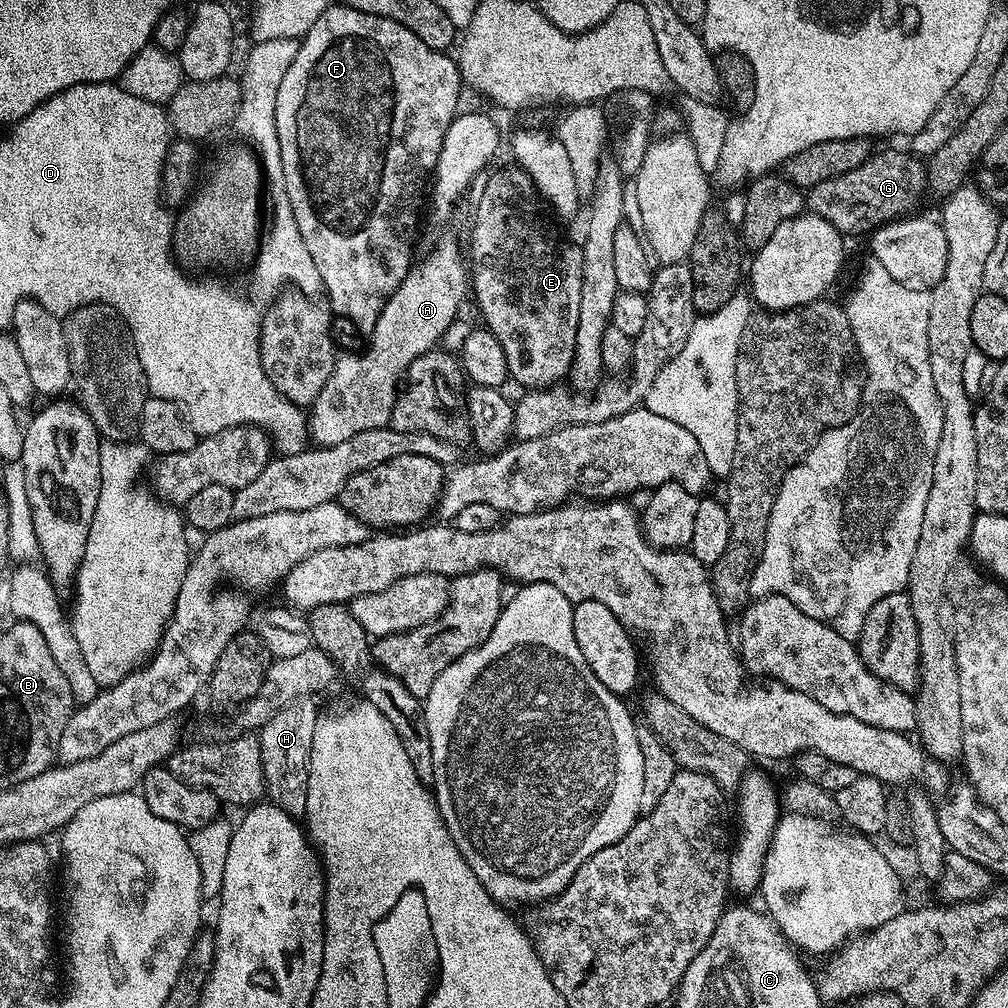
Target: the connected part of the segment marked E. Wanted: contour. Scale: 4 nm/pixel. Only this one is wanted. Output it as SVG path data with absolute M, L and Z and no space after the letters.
M518 166L511 167L498 169L485 182L476 200L476 213L472 216L470 292L476 295L483 327L498 338L502 354L506 354L509 377L517 380L521 389L531 390L559 383L571 373L574 338L578 338L578 305L582 299L582 254L577 245L556 237L544 217L545 205L532 179Z

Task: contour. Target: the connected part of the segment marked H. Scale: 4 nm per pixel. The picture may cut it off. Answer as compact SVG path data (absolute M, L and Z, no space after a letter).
M310 696L292 699L282 710L272 715L258 732L265 793L271 803L297 818L303 817L306 810L308 756L320 713L319 707L316 708L316 702Z

